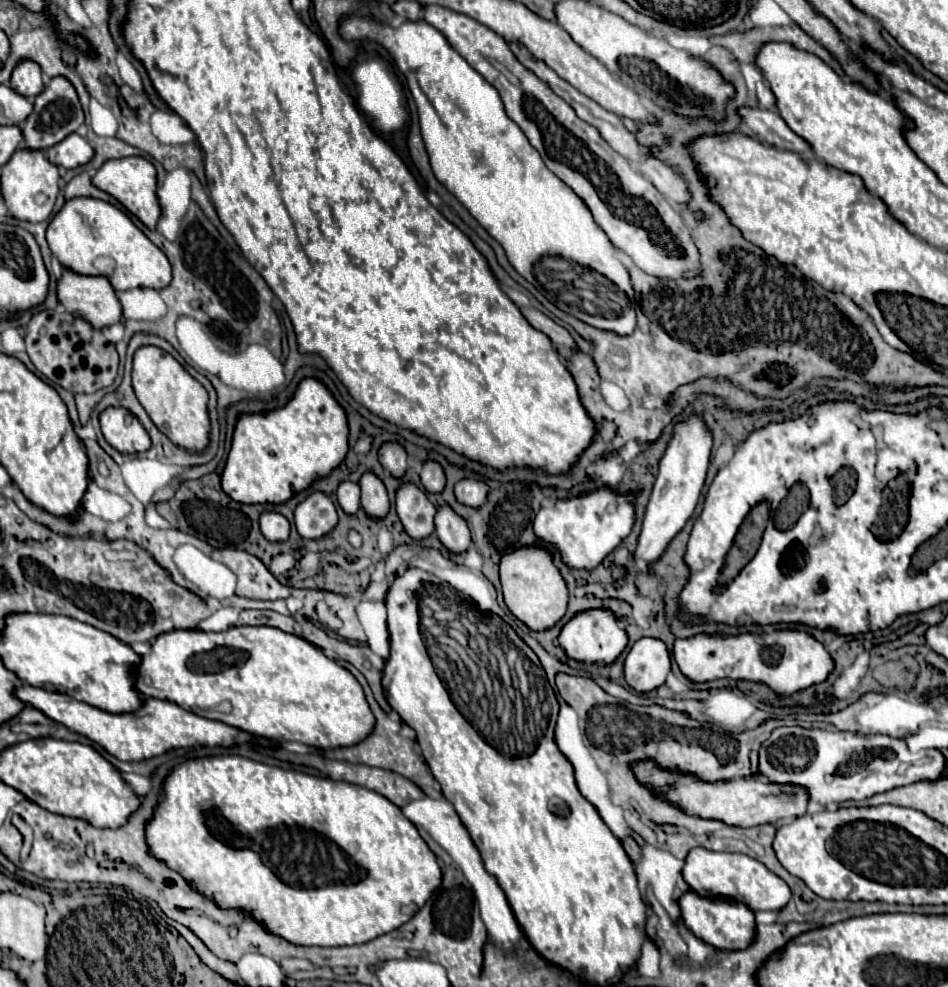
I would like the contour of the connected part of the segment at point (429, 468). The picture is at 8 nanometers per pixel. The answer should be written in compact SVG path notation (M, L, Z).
M426 460L420 470L420 480L428 492L442 492L446 484L444 468L434 460Z

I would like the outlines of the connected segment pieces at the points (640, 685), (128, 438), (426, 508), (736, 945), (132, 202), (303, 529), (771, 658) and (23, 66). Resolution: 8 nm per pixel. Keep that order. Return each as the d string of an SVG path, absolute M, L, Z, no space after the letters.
M640 638L626 656L626 682L638 692L664 684L670 672L670 652L660 638Z
M110 406L100 414L100 426L106 442L122 454L144 452L150 448L150 436L138 418L126 424L126 410Z
M402 482L396 492L396 512L406 528L406 532L414 538L428 538L434 532L434 514L436 506L428 500L426 492L418 488L414 482Z
M688 890L680 900L680 920L682 924L702 942L724 948L724 950L742 950L746 948L754 938L754 912L746 908L746 904L738 904L736 900L726 898L702 898L694 890Z
M130 156L130 158L108 160L96 172L96 176L92 178L92 184L98 186L100 190L108 192L110 196L114 196L128 212L138 216L146 228L150 228L150 230L156 228L156 222L160 218L160 204L156 198L156 170L146 158Z
M312 492L296 506L294 522L302 538L320 538L336 526L338 516L328 494Z
M776 630L772 636L744 632L744 634L696 634L678 638L674 642L674 658L684 676L694 682L708 682L716 678L744 678L764 682L778 694L794 694L816 682L824 682L834 668L826 648L808 632Z
M20 60L14 66L12 78L10 78L10 86L18 94L22 94L22 96L26 96L26 98L32 100L44 88L44 84L42 84L42 70L32 60Z

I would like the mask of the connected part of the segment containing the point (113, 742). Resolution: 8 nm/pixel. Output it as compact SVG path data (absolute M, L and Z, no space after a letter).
M22 682L16 684L14 696L18 700L22 700L24 704L40 710L50 720L96 742L98 746L102 746L108 754L116 756L118 760L144 760L144 758L164 754L170 748L194 746L196 742L206 744L206 746L218 746L218 744L232 746L234 742L252 746L256 742L254 736L250 736L238 728L232 728L218 720L208 720L208 718L196 716L194 712L188 712L188 710L180 708L178 704L172 704L166 700L156 700L156 698L144 698L142 706L134 712L112 714L112 712L100 710L100 708L94 708L86 702L74 700L72 696L66 696L62 692L48 692L48 690L34 688L34 686L28 686Z

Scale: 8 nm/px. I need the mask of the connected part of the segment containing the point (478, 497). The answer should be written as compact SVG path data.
M464 478L454 486L454 494L456 494L458 502L472 506L472 508L478 508L486 502L488 490L490 490L488 484L482 480L476 480L476 478Z

